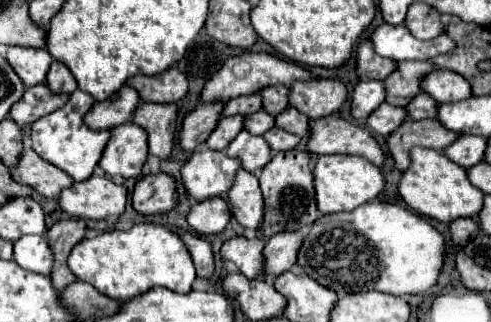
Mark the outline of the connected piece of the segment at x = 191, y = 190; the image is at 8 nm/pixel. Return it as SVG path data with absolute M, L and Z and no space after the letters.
M203 149L191 155L191 159L183 165L181 175L187 193L193 199L203 201L209 197L225 195L231 189L239 169L241 161L227 157L225 151Z

